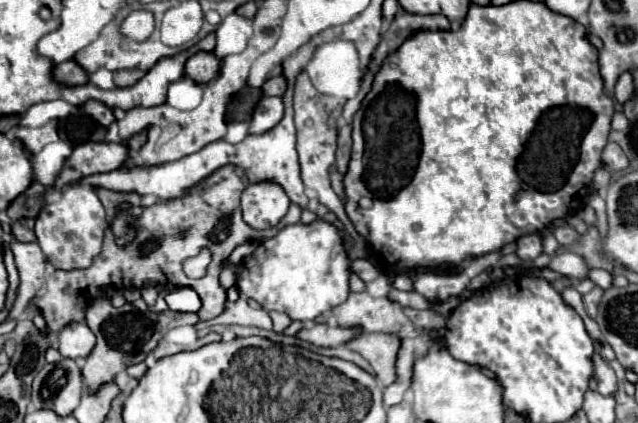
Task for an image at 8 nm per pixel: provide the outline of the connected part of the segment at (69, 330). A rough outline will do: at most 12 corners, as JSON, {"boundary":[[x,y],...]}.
{"boundary":[[72,322],[58,334],[64,358],[92,352],[96,338],[84,322]]}

